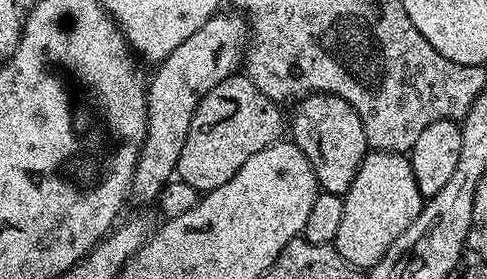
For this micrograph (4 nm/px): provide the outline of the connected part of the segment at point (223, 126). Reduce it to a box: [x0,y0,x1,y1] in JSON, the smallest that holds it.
[176,75,281,194]

